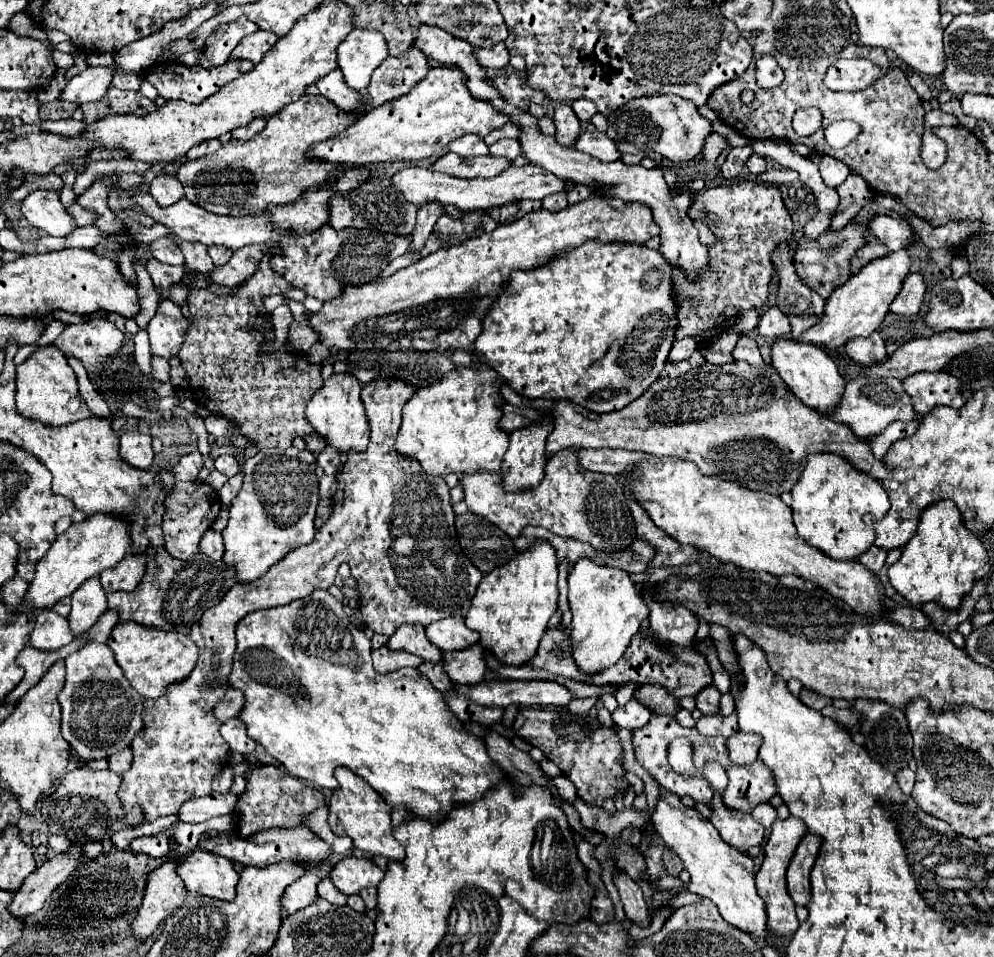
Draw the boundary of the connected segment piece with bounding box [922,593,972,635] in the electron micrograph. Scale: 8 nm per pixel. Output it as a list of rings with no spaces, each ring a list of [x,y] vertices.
[[[972,593],[970,597],[964,599],[964,605],[956,611],[956,613],[944,613],[944,609],[940,609],[936,603],[928,603],[922,607],[924,615],[930,619],[932,627],[942,633],[942,635],[948,635],[950,631],[956,631],[956,627],[968,619],[972,615]]]

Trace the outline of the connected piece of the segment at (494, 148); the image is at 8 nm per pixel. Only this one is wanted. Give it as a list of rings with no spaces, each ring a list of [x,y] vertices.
[[[502,139],[494,145],[490,145],[490,153],[496,157],[506,157],[514,161],[520,155],[520,143],[516,139]]]

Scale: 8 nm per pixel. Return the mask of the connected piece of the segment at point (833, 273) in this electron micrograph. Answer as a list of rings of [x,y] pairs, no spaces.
[[[854,219],[854,221],[850,221],[846,227],[842,227],[838,231],[828,229],[824,233],[820,233],[816,239],[802,237],[798,241],[796,253],[794,253],[794,261],[796,261],[794,265],[796,265],[796,271],[802,277],[802,281],[810,289],[814,289],[822,299],[828,299],[830,293],[832,293],[832,289],[834,289],[834,285],[840,287],[840,285],[844,285],[850,279],[850,275],[852,275],[852,271],[850,271],[850,259],[852,259],[852,255],[858,249],[864,247],[864,243],[868,243],[866,241],[868,229],[870,227],[868,227],[866,219],[862,219],[862,221]]]

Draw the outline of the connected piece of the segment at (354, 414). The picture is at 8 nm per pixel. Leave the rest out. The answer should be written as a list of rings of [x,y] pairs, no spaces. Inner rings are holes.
[[[338,373],[338,375],[332,375],[324,383],[324,387],[320,391],[316,391],[314,397],[306,405],[308,423],[338,453],[350,453],[350,451],[360,453],[368,445],[368,417],[364,413],[360,389],[362,389],[362,385],[358,383],[356,377],[352,377],[348,373]]]

